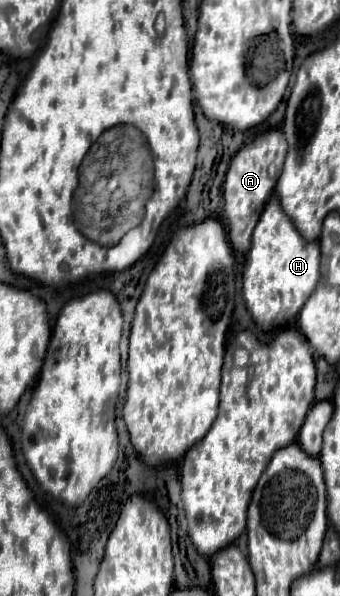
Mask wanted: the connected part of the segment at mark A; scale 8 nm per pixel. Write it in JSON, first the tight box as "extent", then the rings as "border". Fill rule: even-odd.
{"extent":[223,131,287,253],"border":[[[267,131],[258,134],[255,139],[245,145],[229,165],[223,183],[223,199],[225,199],[225,219],[229,227],[229,241],[239,253],[247,253],[251,247],[253,227],[265,209],[265,203],[275,191],[275,183],[281,175],[281,167],[287,155],[287,139],[281,131]]]}

